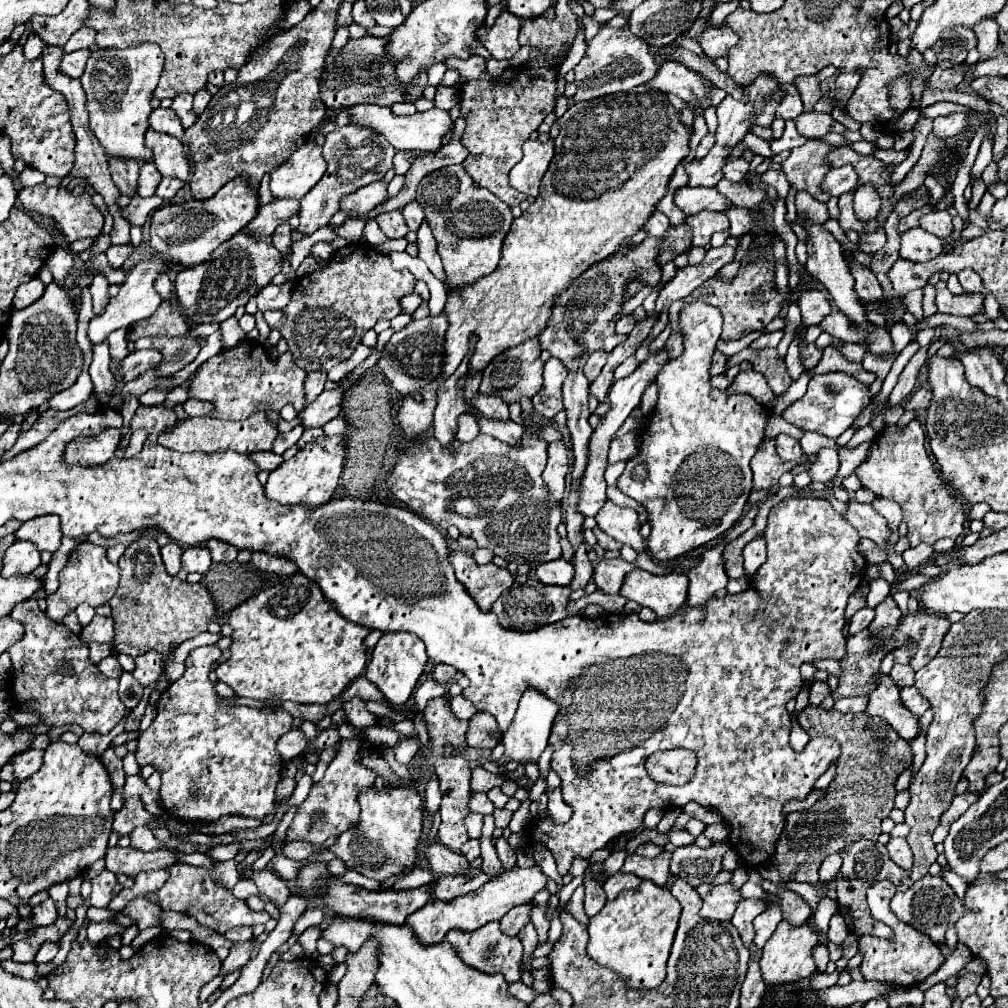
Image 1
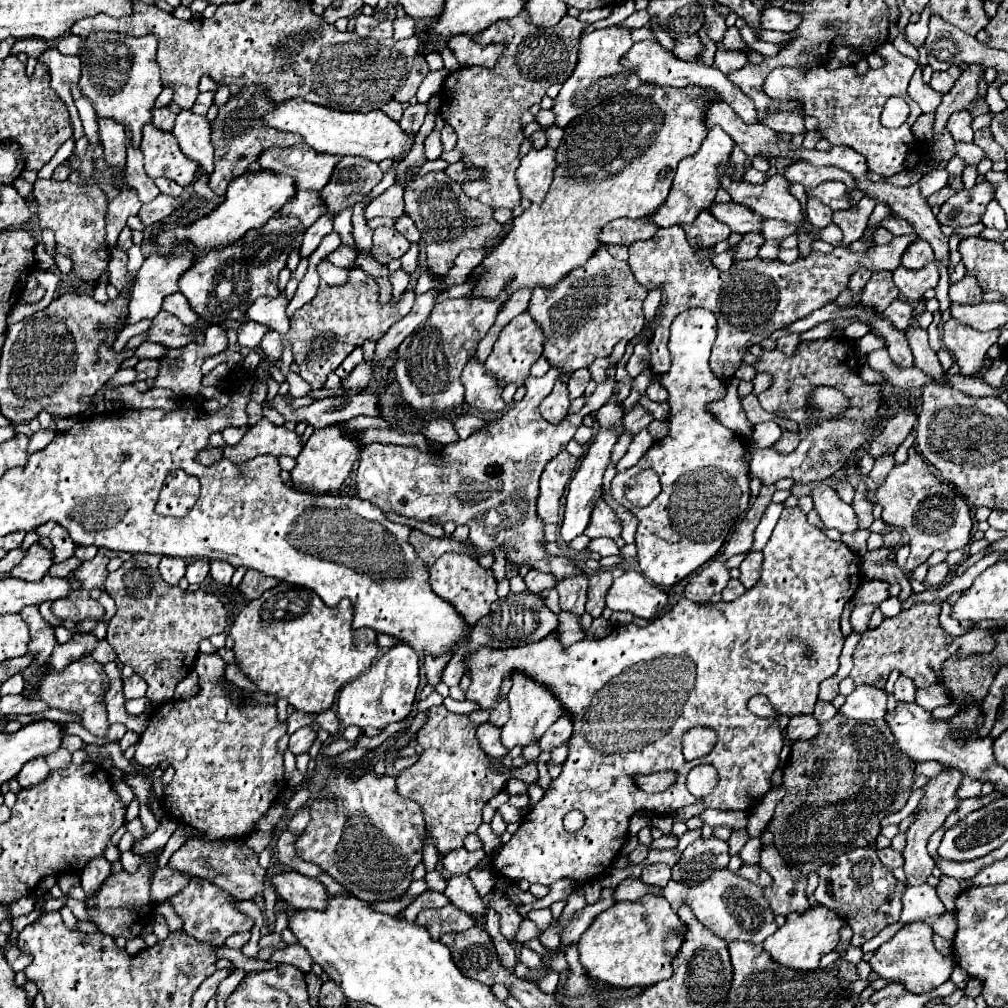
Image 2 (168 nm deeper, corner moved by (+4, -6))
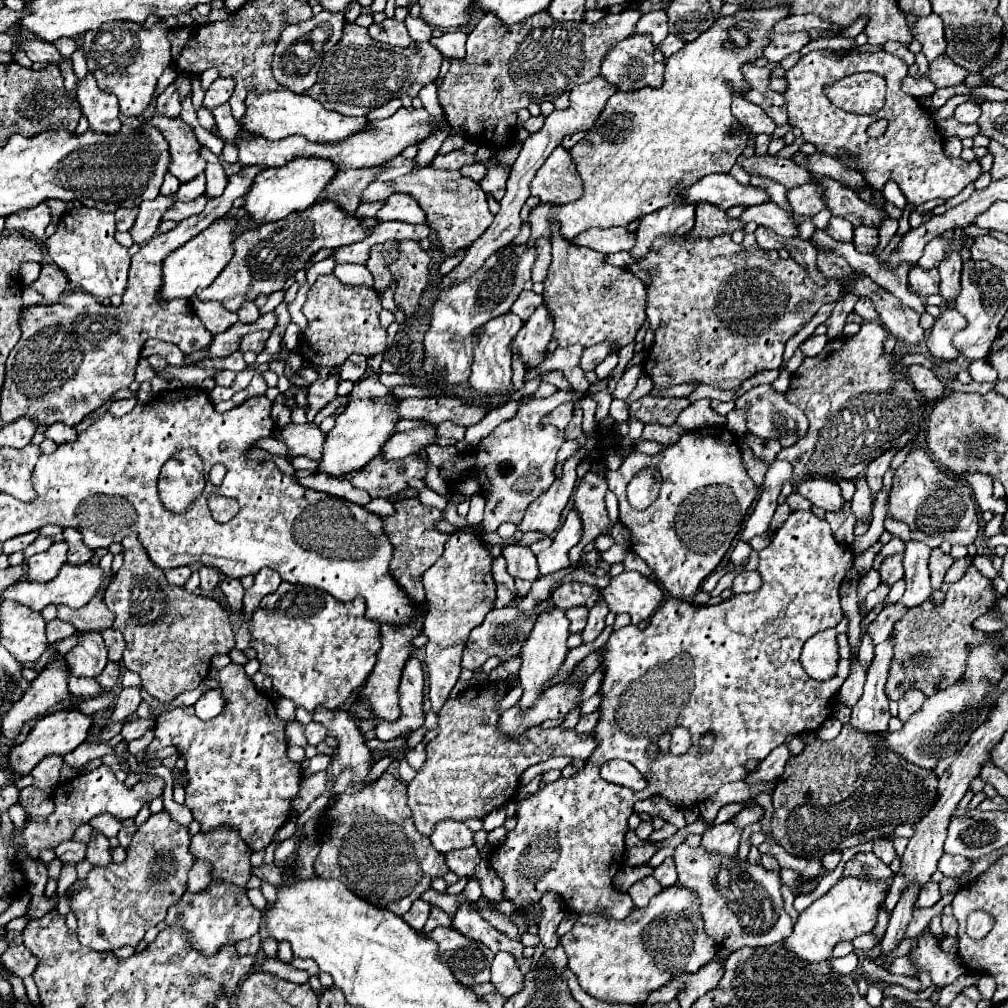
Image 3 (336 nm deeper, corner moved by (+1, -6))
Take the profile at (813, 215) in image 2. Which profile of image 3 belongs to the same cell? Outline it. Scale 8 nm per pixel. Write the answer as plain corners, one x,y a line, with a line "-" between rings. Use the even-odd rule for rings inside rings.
832,216
826,232
838,242
852,242
854,240
854,226
848,224
848,220
840,220
836,216

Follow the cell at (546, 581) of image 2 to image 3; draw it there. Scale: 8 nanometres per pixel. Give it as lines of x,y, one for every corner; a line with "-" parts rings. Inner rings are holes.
514,544
514,546
504,546
502,556
508,564
508,574
512,578
522,578
528,582
534,582
538,578
538,564
536,556
530,548

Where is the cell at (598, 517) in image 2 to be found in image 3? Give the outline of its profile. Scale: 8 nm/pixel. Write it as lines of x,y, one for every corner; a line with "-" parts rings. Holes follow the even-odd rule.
588,472
580,480
580,484
574,492
574,508
582,520
582,526
584,526
584,534
582,534
582,540
578,544
580,550
588,542
592,542
596,536
600,536
610,524
608,512
604,506
606,492
608,492
606,478
596,476
594,472

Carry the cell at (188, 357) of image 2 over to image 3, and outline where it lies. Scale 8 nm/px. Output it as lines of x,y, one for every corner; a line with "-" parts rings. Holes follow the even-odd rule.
260,330
260,332
252,332
252,334
246,334
242,338
242,344
240,344
240,352
248,352
252,350
254,354
260,354
266,346
266,340
270,338
270,332
268,330

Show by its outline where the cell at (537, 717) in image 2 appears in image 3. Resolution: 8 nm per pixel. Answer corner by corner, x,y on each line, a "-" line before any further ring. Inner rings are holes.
554,608
546,614
538,616
538,620
536,620
536,624
534,624
532,632
528,634
528,640
522,648
522,668
520,668
518,676
520,676
520,686
524,688
524,694
518,702
520,708
530,708
536,702
536,696
542,694
546,680
554,678
558,668
562,666
566,652
568,652
568,646
566,646
568,626
570,626
570,620
566,618
566,612
560,608

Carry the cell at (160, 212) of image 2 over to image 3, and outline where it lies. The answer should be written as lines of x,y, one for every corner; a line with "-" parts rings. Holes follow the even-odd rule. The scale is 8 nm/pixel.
200,196
200,198
192,200
192,202
176,202
172,208
168,208
168,212
164,214
164,220
182,222
182,220
186,220
190,216
196,216
196,214
200,214
204,210
206,200
208,200
206,196

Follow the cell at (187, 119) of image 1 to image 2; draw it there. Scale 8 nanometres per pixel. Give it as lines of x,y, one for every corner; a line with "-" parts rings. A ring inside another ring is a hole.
181,110
171,130
177,138
183,154
211,174
213,172
213,146
209,140
209,122
205,116
197,116
191,110

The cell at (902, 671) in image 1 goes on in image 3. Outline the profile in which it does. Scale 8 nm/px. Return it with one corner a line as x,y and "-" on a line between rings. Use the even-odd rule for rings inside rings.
914,688
908,690
898,702
898,718
902,722
906,722
914,712
918,712
922,708
924,700
926,700
926,696
920,690
914,690

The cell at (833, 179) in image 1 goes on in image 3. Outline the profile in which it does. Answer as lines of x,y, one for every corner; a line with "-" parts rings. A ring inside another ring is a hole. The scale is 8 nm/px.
802,184
798,188
788,190
786,200
790,204
790,208
794,210
794,214
798,216
814,216
820,210
824,210
824,200
820,200
820,192
816,192
814,184

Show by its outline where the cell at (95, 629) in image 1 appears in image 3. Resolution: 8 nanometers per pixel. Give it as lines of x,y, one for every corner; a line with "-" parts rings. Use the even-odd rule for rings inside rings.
60,656
56,662
52,662
46,670
40,672
40,676
32,682
30,690
22,696
22,700
12,704
12,708
4,714
2,718
4,744
12,746
24,722
28,722
30,718
44,716
48,710
52,710
68,696
70,696
68,670
66,670
66,660

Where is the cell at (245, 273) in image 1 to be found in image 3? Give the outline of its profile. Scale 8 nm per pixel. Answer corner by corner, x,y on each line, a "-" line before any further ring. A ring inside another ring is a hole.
324,200
310,206
304,212
292,212
292,216
262,224
260,228
248,230
236,238
234,256
220,272
220,276
204,290
196,292
200,300
216,300
222,302
226,310
238,312
246,300
256,300
260,292
266,296
282,290
286,280
304,268
304,264
322,248
336,250
340,246
348,246
364,240
372,228
364,226
364,218
344,212
336,202

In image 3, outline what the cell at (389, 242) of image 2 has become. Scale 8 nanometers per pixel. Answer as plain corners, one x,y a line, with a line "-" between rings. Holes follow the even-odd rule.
402,240
400,256
392,264
392,276
396,280
394,300
406,318
416,318
420,294
430,284
430,256
418,242

